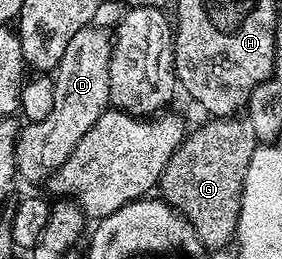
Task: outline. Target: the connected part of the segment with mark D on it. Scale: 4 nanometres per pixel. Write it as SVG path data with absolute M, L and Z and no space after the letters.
M86 26L72 37L61 61L54 70L54 107L50 115L34 123L25 124L17 139L17 174L32 182L47 182L51 174L68 159L76 143L99 121L110 105L108 71L111 65L113 42L107 31Z

